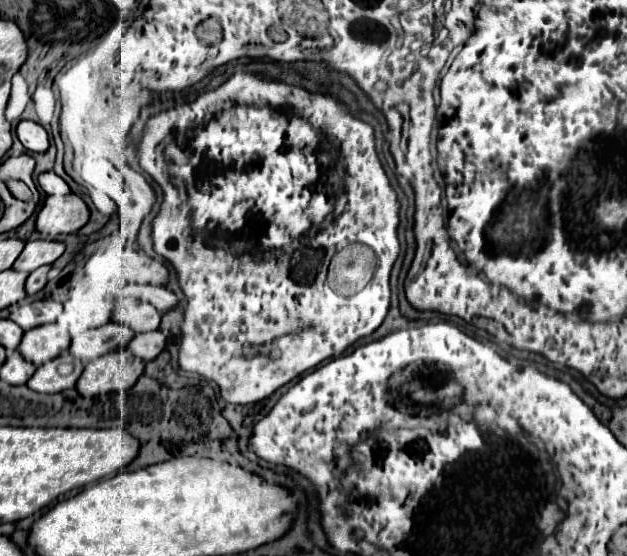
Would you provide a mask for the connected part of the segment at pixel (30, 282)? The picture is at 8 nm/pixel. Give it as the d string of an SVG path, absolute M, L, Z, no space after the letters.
M42 266L42 268L38 268L38 270L34 270L30 276L28 276L28 280L26 280L26 292L32 296L32 294L36 294L36 292L40 292L44 286L46 286L46 282L48 282L48 270L50 270L50 266Z

